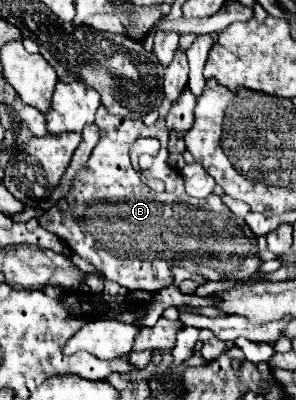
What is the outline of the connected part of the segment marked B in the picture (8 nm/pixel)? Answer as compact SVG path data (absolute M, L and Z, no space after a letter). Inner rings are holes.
M104 105L96 111L100 141L96 143L84 171L84 197L76 199L72 193L72 207L68 209L68 229L62 225L62 211L48 211L40 217L40 225L62 237L68 247L82 259L94 263L98 271L126 287L128 291L156 293L172 285L172 267L184 267L192 273L216 273L216 279L244 281L252 277L262 259L258 257L258 241L242 217L230 211L208 211L194 203L182 187L182 179L166 179L162 193L152 191L132 167L128 149L138 137L156 137L168 141L164 119L152 127L140 119L122 119L110 115ZM112 197L112 203L108 201ZM106 201L106 205L102 205Z

